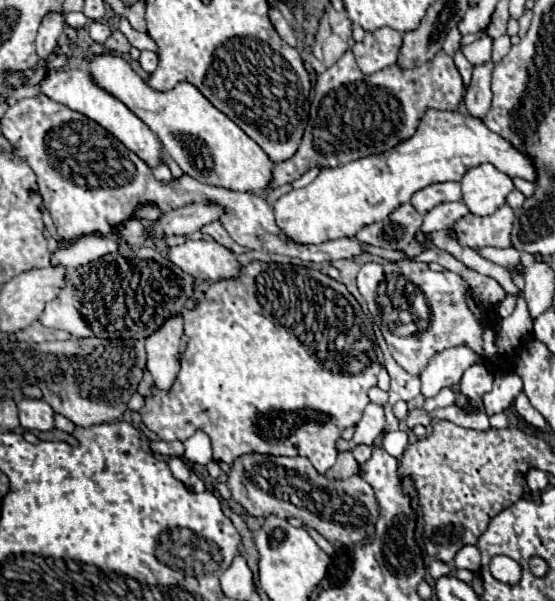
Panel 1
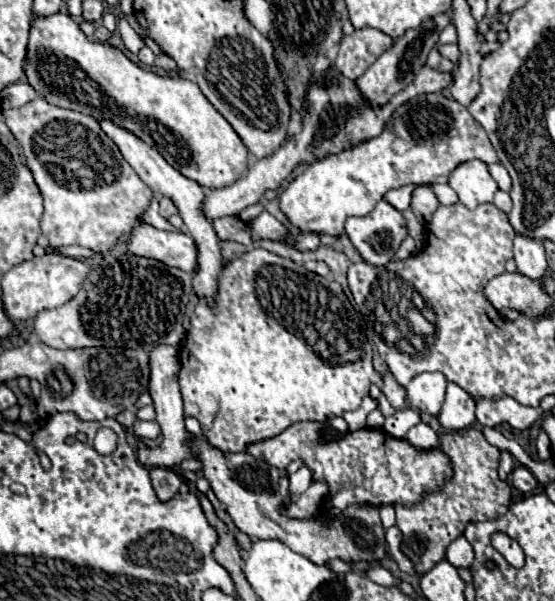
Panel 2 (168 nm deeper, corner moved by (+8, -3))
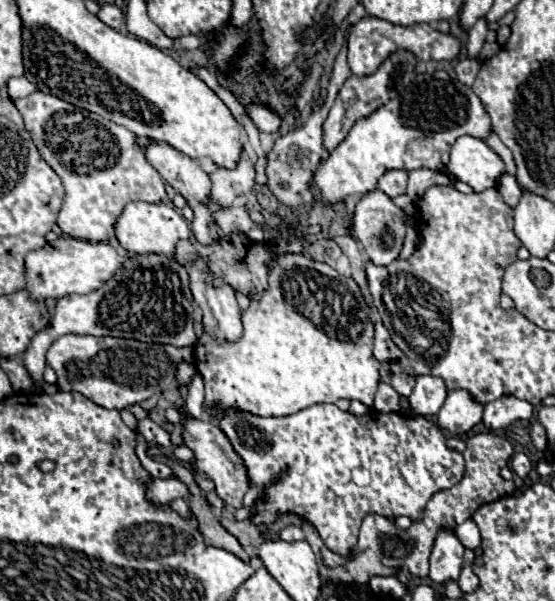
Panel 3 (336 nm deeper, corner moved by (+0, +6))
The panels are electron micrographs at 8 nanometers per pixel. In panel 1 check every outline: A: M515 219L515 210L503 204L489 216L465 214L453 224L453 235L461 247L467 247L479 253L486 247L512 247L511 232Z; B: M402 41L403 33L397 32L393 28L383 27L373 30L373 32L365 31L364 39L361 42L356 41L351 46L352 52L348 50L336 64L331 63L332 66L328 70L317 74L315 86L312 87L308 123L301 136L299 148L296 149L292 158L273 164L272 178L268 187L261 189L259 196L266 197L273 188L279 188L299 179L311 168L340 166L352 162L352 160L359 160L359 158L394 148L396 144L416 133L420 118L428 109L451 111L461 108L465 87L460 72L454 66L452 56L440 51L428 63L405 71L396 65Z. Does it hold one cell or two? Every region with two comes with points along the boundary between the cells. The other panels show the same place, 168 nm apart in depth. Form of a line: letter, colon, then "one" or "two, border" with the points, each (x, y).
A: one
B: two, border (352, 52), (356, 65), (367, 74), (389, 65), (395, 65)

